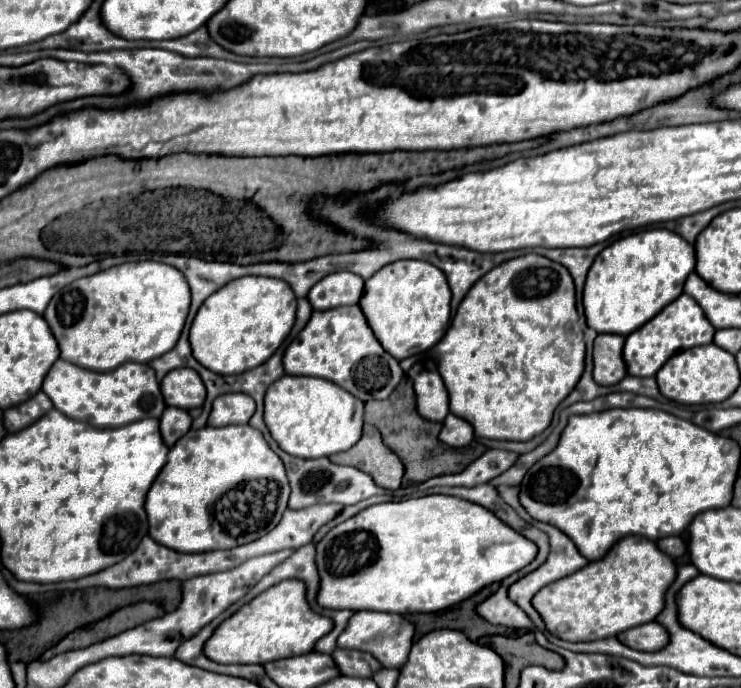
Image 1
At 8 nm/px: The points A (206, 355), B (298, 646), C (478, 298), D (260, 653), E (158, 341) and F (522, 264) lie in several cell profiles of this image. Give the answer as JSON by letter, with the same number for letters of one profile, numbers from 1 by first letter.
{"A":1,"B":2,"C":3,"D":2,"E":4,"F":3}

